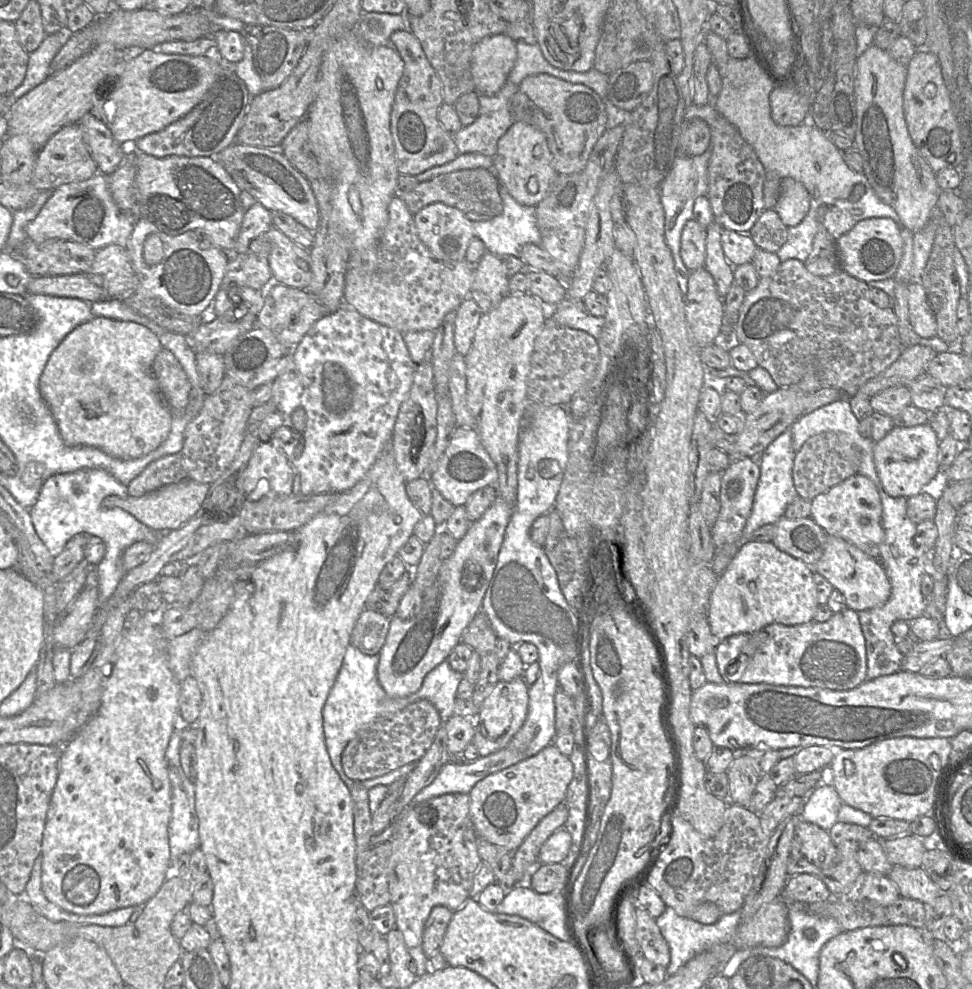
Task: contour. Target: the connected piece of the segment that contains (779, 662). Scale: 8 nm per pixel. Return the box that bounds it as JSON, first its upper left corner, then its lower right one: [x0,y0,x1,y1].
[716,608,867,690]

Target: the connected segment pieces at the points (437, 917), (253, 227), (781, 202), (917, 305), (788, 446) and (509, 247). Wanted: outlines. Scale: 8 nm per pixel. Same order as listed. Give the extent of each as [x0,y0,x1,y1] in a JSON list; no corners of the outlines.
[[422,906,453,959],[229,203,272,255],[775,178,810,227],[907,283,937,338],[742,428,800,544],[472,185,541,257]]

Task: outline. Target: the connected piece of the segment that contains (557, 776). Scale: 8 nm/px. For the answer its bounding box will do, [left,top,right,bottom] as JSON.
[469,743,573,853]

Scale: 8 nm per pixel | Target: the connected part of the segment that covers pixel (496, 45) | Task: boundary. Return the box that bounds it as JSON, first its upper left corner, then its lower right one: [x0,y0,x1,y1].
[471,34,517,95]

